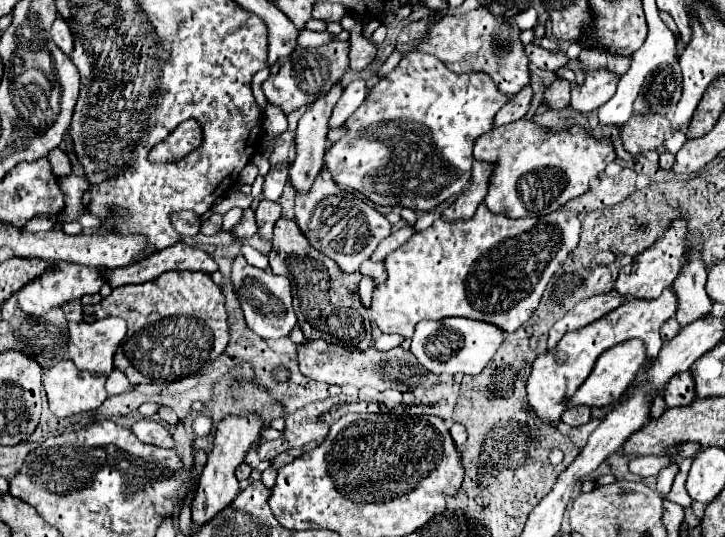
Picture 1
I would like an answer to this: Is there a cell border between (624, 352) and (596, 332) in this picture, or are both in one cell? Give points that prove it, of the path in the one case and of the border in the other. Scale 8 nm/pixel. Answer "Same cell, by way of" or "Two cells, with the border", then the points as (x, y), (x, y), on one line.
Two cells, with the border (579, 387), (583, 385), (591, 374), (601, 353), (617, 346), (619, 343), (634, 338), (641, 339), (641, 341), (645, 342), (648, 357)

